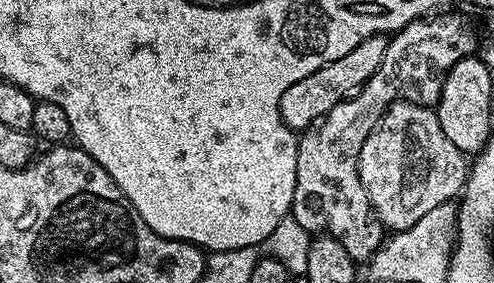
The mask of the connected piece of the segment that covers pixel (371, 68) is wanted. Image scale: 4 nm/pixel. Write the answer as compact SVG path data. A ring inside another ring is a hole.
M372 35L367 37L367 41L355 45L351 53L339 57L339 61L331 61L323 65L323 69L303 77L303 81L295 81L295 85L291 85L291 89L287 89L287 93L283 93L281 98L281 119L292 131L298 133L304 132L314 123L324 119L332 107L348 99L373 76L375 69L379 69L383 53L387 53L388 44L389 39L386 36Z

